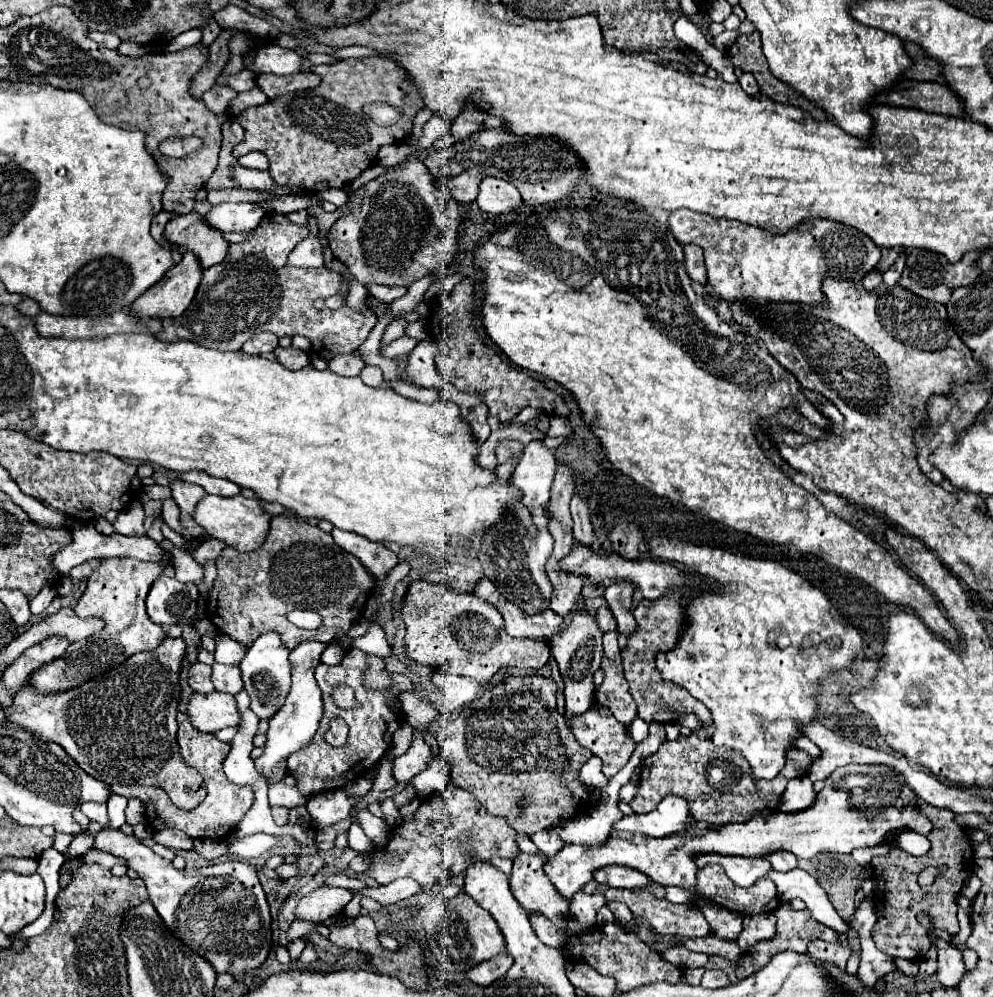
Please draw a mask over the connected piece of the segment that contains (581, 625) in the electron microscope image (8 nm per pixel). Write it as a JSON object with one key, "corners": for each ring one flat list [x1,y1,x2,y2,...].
{"corners":[[579,607,579,611,573,615,573,621,567,629,557,631,551,637,551,655,555,657,559,671,565,681,565,719,571,727,571,719,575,715,585,713,591,703,595,701,595,685,593,685,593,673,599,669,601,657,603,657,603,645,601,645,603,631,599,629,595,617,587,613,585,607]]}

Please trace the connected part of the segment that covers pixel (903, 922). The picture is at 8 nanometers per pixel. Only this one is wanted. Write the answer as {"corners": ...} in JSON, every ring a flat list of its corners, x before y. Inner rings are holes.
{"corners":[[919,801,921,811,933,821,933,833,929,833,931,849,923,857,913,857,901,849,891,849,889,855,877,857,871,861,873,867,873,879,877,883,875,891,875,911,877,911,877,923,871,931,871,937,877,945,879,951,889,953,891,957,901,957,901,959,911,959,919,961,913,957,923,957,929,947,929,935,923,931,923,925,919,923,917,915,925,913,929,915,931,923,935,929,945,929,951,937,959,933,959,923,957,923,957,895,965,883,965,879,973,871,973,847,971,839,967,837,967,831,955,823,955,815,949,813,947,809,933,809,925,801],[935,865,939,867,939,877,931,887,919,887,917,885,917,875,927,867]]}

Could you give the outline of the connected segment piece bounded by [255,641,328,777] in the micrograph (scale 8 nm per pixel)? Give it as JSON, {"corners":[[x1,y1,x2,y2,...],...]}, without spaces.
{"corners":[[303,641,289,653,289,661,293,665,293,685,291,691,283,703,283,707,271,717,269,721,269,731,267,731,267,743,265,743,265,753,255,761,255,769,263,775,269,777,273,767,287,759,291,753,297,749,303,749,319,729,319,721,323,717,323,699,321,699,321,689,313,677,315,667,319,665,321,653,327,649,328,644,319,641]]}

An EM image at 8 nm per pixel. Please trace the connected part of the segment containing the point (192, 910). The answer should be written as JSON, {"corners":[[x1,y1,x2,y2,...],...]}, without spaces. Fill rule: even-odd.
{"corners":[[105,829,97,831,93,849,125,859,127,867,137,871,145,881,149,899,171,933,205,957,217,973,231,973,237,977,249,969,257,969,267,959,273,943,271,913,255,865,245,861,225,861,203,867,203,873,179,871,171,861,155,855,153,849,143,845,135,835]]}

